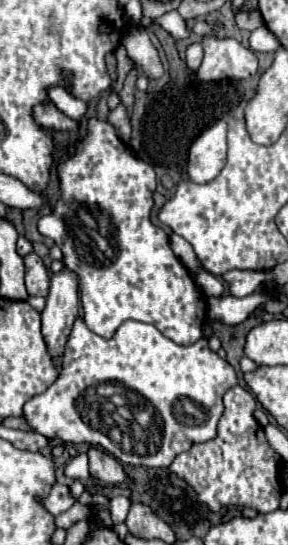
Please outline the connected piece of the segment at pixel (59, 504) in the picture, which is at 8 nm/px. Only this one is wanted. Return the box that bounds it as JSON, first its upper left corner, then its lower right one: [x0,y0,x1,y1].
[43,483,77,515]

